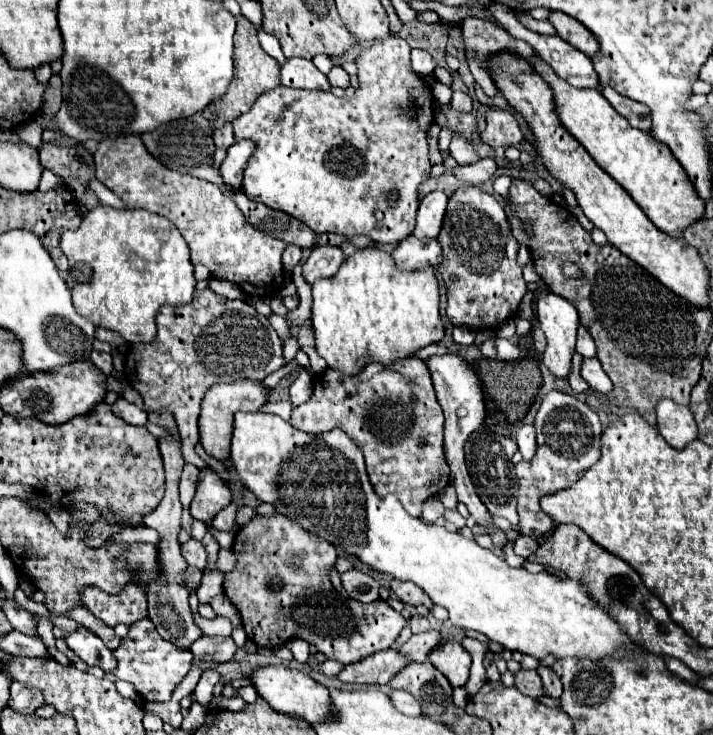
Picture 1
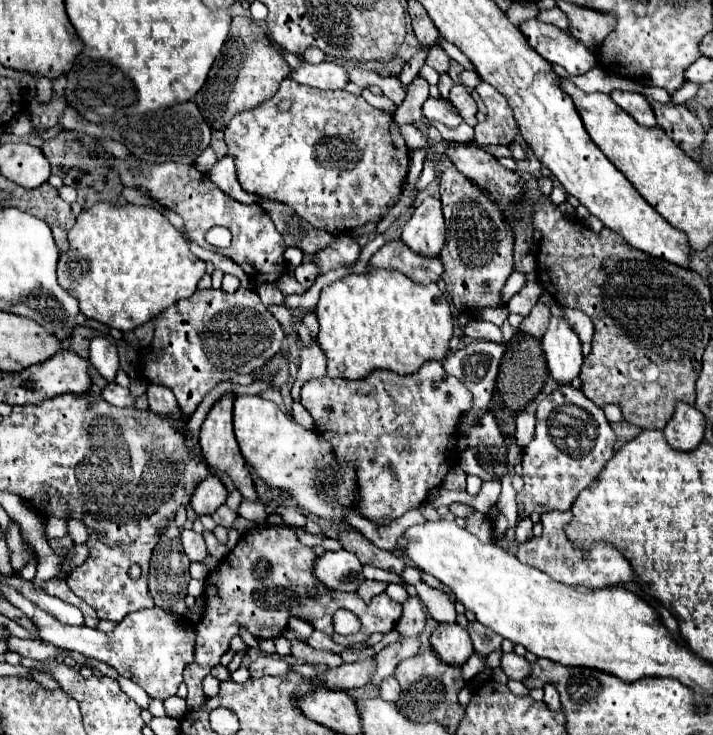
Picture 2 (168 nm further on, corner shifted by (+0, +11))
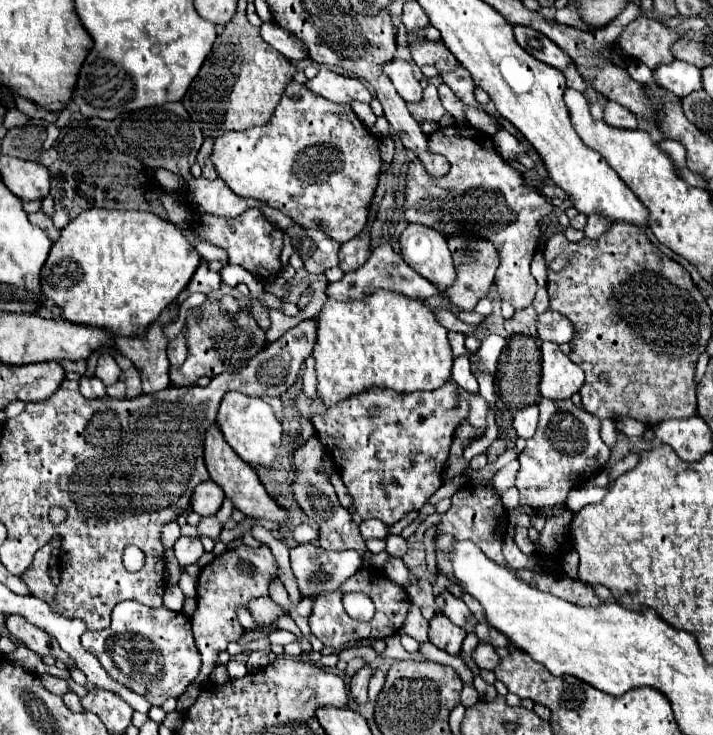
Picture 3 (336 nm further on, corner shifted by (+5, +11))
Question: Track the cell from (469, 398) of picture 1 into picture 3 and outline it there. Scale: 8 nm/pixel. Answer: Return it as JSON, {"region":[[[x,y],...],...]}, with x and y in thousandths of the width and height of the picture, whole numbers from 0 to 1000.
{"region":[[[686,454],[675,465],[672,476],[666,479],[666,487],[669,487],[666,495],[672,498],[672,503],[691,512],[697,506],[697,490],[700,490],[705,473],[708,473],[708,460],[703,460],[697,454]]]}

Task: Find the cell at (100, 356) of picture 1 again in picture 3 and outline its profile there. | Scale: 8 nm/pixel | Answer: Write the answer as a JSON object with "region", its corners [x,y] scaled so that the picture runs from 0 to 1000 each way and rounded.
{"region":[[[142,482],[136,493],[136,514],[144,517],[150,525],[156,525],[164,520],[167,509],[170,509],[170,501],[164,498],[161,487],[156,482]]]}

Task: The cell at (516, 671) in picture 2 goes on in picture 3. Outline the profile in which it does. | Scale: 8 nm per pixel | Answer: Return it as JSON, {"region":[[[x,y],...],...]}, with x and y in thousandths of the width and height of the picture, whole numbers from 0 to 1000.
{"region":[[[672,876],[663,887],[663,895],[666,895],[669,906],[680,909],[680,912],[694,912],[700,906],[700,898],[703,898],[694,879],[689,879],[689,876]]]}

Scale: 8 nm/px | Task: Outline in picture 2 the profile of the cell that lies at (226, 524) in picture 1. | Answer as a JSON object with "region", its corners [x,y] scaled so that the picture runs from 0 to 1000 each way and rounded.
{"region":[[[314,686],[314,688],[309,688],[309,691],[297,699],[297,705],[300,705],[300,710],[303,710],[306,716],[325,716],[325,710],[334,705],[334,699],[328,699],[328,697]]]}

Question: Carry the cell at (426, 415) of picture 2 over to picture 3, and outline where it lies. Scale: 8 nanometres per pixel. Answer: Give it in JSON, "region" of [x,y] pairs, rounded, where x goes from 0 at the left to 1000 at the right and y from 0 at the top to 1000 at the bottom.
{"region":[[[630,517],[613,531],[576,536],[515,528],[461,552],[456,563],[439,563],[436,574],[495,678],[498,697],[509,707],[529,705],[548,716],[571,697],[588,694],[616,667],[635,588],[655,563],[655,544]]]}

